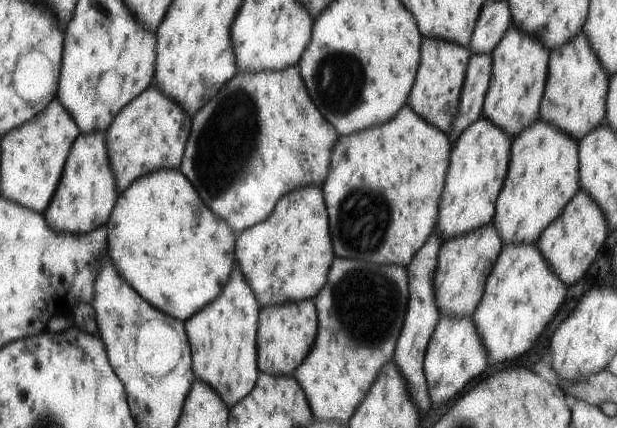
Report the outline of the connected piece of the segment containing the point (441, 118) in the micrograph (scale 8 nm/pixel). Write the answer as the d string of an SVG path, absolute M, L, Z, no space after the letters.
M423 37L420 45L420 65L414 80L414 87L410 91L408 105L418 111L418 115L430 123L434 123L442 133L450 131L450 123L454 121L454 115L460 107L460 93L464 87L465 73L471 53L466 47L434 39Z

